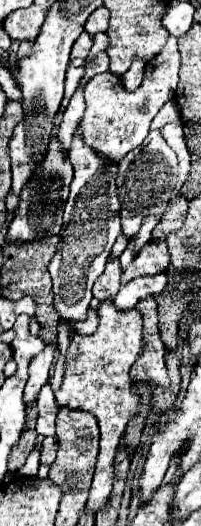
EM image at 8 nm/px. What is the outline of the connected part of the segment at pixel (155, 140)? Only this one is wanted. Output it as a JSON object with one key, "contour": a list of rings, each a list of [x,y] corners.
{"contour":[[[151,131],[145,139],[147,145],[141,145],[129,151],[117,165],[117,195],[121,203],[121,225],[127,239],[135,237],[141,229],[141,223],[147,215],[161,217],[169,207],[171,189],[177,183],[177,155],[165,143],[159,131]]]}

